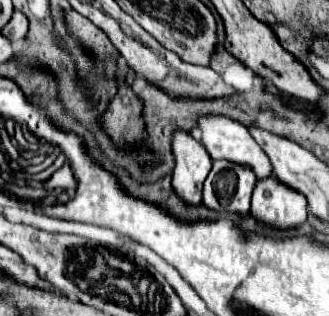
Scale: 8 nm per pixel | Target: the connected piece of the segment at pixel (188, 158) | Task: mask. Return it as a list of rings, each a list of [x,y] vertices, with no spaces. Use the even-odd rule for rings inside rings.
[[[182,128],[174,130],[172,154],[176,162],[172,178],[176,194],[188,204],[200,204],[202,184],[212,168],[210,154],[206,154],[206,148],[198,140],[194,140],[190,132]]]

